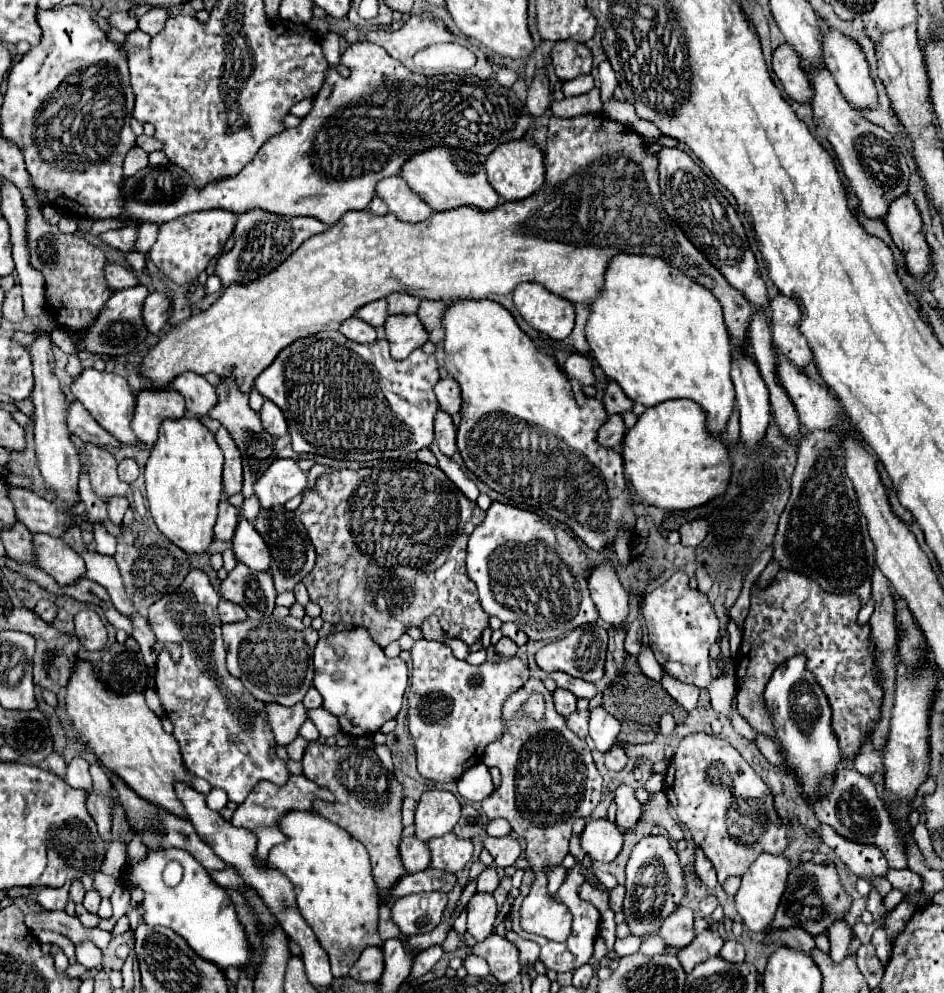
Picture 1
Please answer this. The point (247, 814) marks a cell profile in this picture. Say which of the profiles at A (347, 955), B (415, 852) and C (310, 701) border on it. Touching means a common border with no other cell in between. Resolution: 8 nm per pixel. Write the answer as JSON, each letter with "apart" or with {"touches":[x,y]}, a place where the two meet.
{"A":{"touches":[282,830]},"B":"apart","C":"apart"}

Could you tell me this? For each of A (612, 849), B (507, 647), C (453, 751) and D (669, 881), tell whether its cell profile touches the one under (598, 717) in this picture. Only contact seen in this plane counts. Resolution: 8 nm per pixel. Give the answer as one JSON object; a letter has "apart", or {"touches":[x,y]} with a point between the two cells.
{"A":"apart","B":"apart","C":"apart","D":"apart"}

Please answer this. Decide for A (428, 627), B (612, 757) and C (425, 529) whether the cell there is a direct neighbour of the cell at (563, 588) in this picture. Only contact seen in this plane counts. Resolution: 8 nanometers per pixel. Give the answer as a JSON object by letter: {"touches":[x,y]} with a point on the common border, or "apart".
{"A":"apart","B":"apart","C":{"touches":[471,579]}}

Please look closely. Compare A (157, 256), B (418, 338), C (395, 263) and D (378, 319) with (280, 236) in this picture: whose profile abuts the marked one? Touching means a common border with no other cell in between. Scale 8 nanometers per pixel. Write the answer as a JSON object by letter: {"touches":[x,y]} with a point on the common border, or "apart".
{"A":{"touches":[235,224]},"B":"apart","C":{"touches":[276,264]},"D":"apart"}

